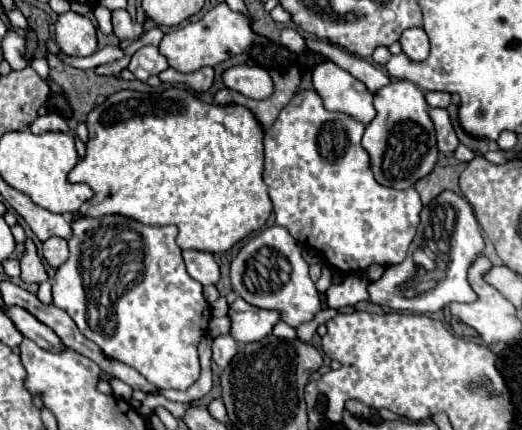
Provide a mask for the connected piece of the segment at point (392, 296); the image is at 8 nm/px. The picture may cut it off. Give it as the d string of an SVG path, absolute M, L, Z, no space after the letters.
M445 190L423 208L407 258L401 264L389 266L377 282L369 284L371 302L417 314L439 312L451 302L473 302L477 294L467 280L467 270L481 256L483 248L485 242L471 204L463 196Z

